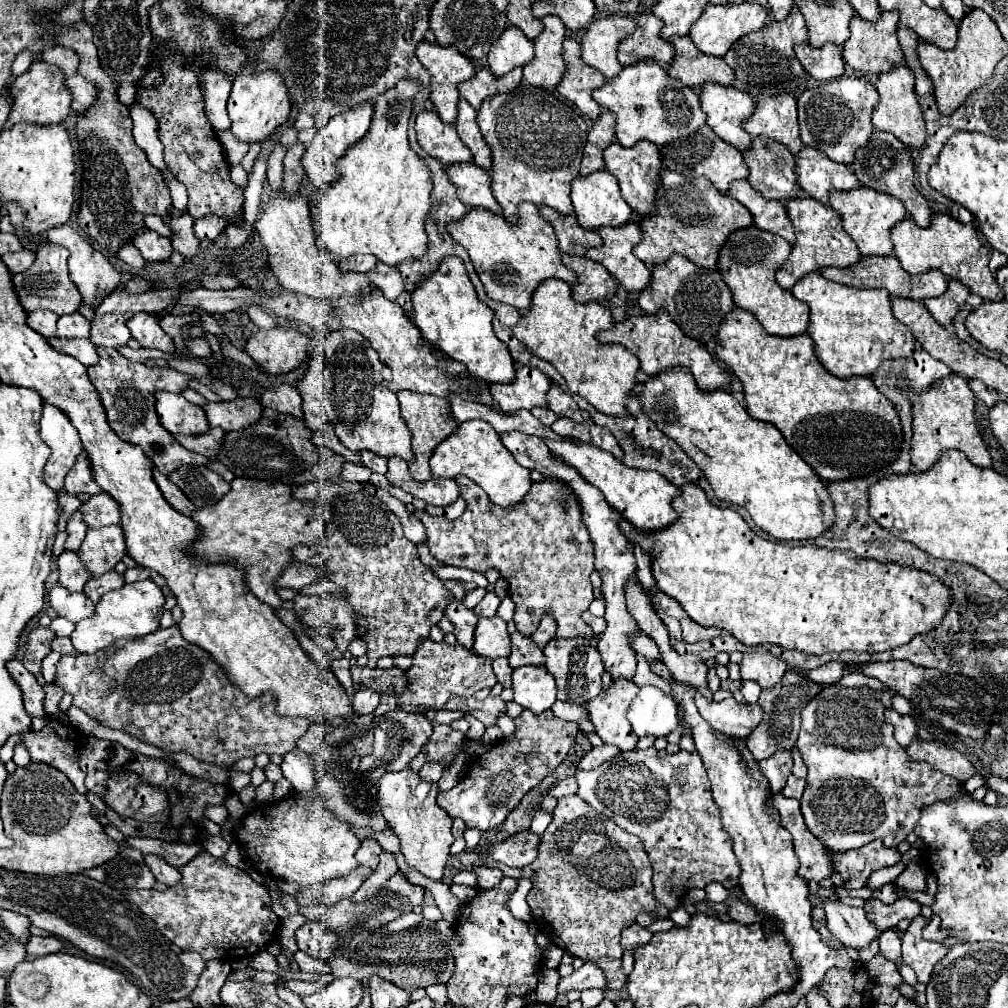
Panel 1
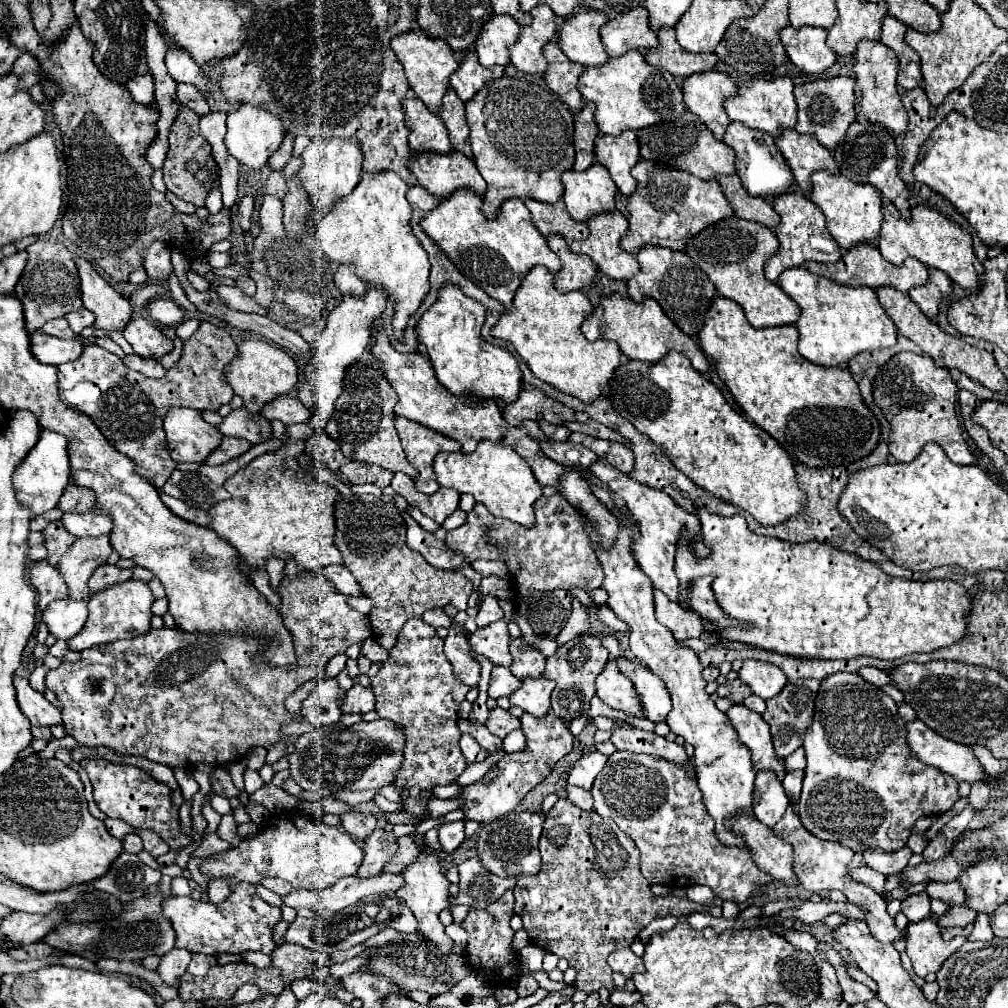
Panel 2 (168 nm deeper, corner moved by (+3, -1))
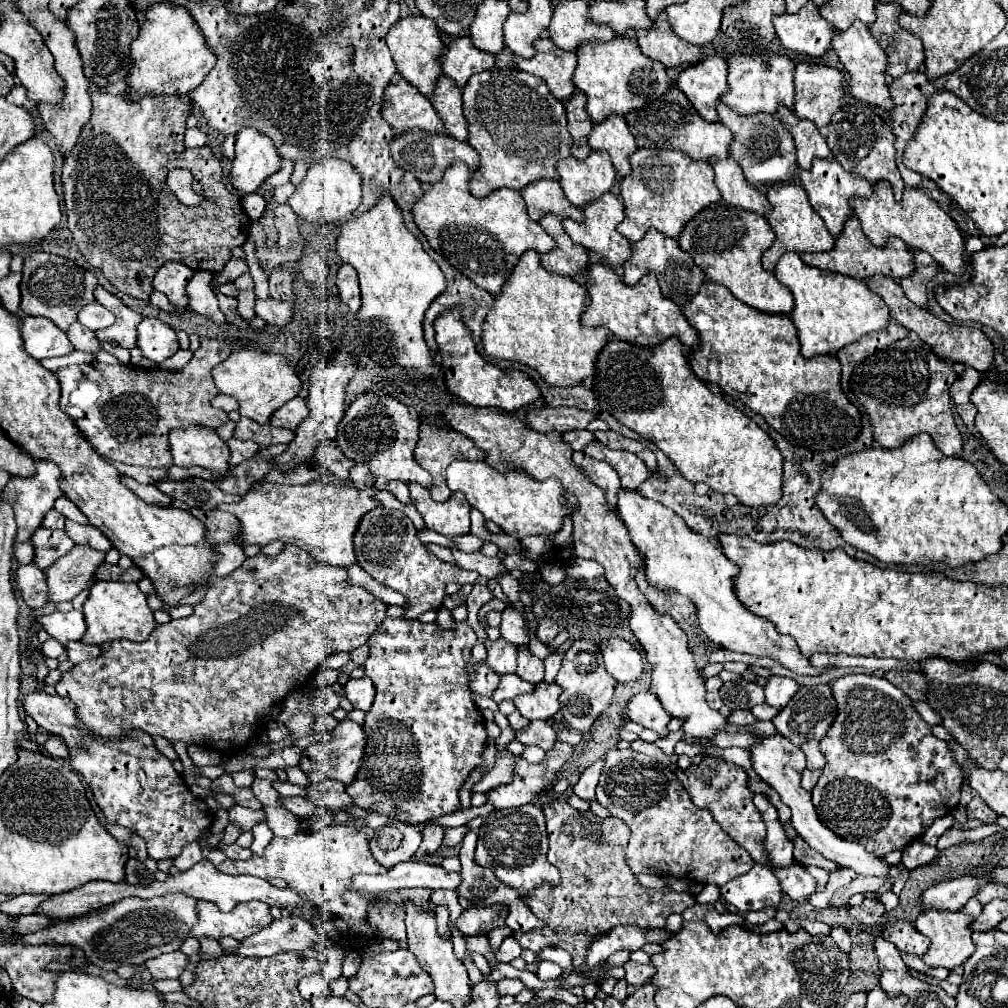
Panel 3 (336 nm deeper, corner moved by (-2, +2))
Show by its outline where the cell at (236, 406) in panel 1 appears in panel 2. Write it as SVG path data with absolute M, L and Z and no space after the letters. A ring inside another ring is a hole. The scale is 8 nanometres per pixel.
M244 409L232 411L220 425L218 431L228 437L240 437L250 443L262 443L272 437L272 427L262 415L248 415Z

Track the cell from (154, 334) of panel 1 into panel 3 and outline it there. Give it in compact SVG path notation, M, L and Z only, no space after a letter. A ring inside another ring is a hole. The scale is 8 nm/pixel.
M143 318L143 322L137 326L137 346L141 348L143 356L155 364L179 350L173 328L157 318Z

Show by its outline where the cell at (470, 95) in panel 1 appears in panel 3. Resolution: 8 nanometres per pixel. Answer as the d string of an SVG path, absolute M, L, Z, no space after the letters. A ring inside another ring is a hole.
M461 36L449 42L449 50L443 60L443 72L451 80L455 80L457 88L465 88L467 80L483 70L491 70L495 66L495 56L477 50L469 36Z

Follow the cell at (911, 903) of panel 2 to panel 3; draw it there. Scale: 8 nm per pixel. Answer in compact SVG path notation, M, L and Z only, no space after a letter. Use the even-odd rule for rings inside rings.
M957 878L949 882L939 882L927 888L921 896L923 910L951 910L957 912L965 906L969 898L985 884L985 878Z

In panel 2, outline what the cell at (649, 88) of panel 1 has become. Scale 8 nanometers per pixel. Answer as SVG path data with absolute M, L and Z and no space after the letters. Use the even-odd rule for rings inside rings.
M636 49L614 59L610 57L600 67L584 67L578 89L586 101L596 105L596 125L606 135L620 135L626 129L636 131L662 121L672 121L686 111L682 89L676 85L674 77L664 69L652 67Z

